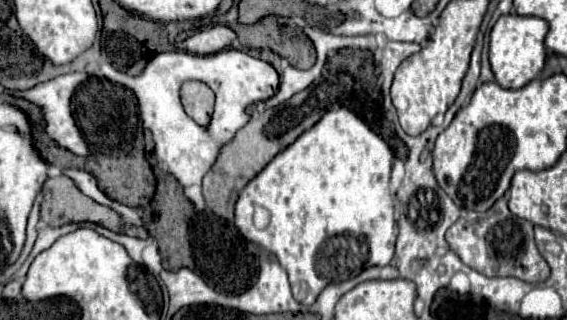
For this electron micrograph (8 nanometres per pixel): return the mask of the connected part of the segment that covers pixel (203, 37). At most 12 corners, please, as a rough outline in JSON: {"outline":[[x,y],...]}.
{"outline":[[204,26],[179,48],[207,56],[229,48],[235,32]]}

